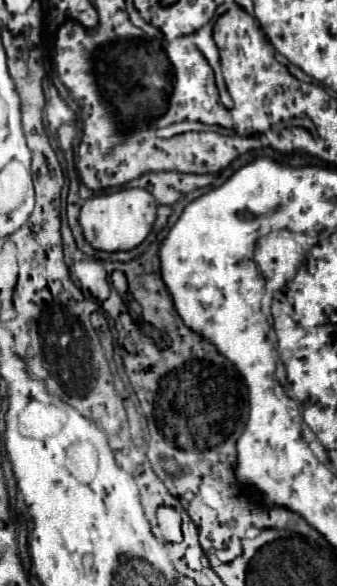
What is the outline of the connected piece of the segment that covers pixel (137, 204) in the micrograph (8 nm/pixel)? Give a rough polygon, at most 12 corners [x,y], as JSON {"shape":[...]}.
{"shape":[[123,188],[85,200],[85,240],[103,252],[137,248],[157,202]]}

